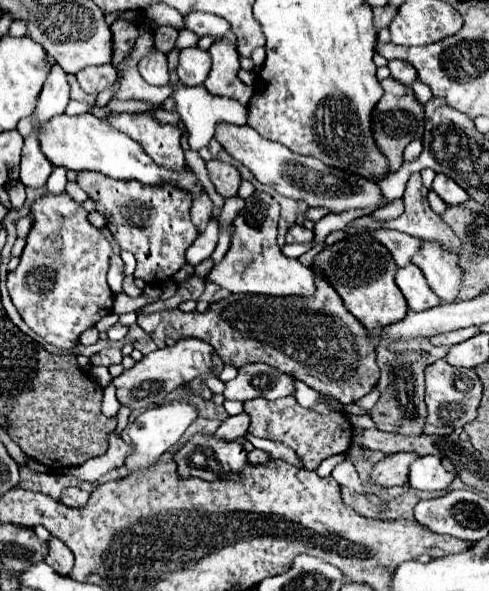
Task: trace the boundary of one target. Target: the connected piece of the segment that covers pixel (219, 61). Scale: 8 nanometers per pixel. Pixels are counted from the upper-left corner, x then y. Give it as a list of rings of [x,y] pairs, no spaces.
[[[227,40],[213,42],[213,46],[209,48],[209,54],[213,58],[213,66],[211,66],[211,72],[209,72],[207,80],[203,82],[203,86],[215,96],[235,98],[247,106],[247,102],[253,94],[253,88],[245,86],[237,78],[239,54],[237,54],[235,44],[229,44]]]

